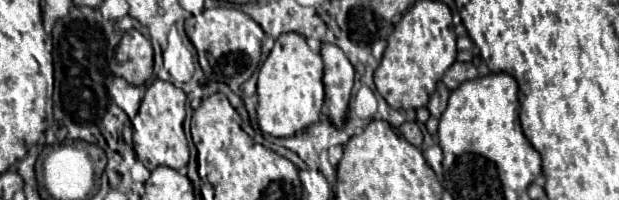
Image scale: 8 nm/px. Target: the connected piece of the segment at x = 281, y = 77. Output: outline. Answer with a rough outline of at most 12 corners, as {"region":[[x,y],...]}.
{"region":[[296,32],[260,66],[260,130],[286,138],[318,122],[322,56]]}

